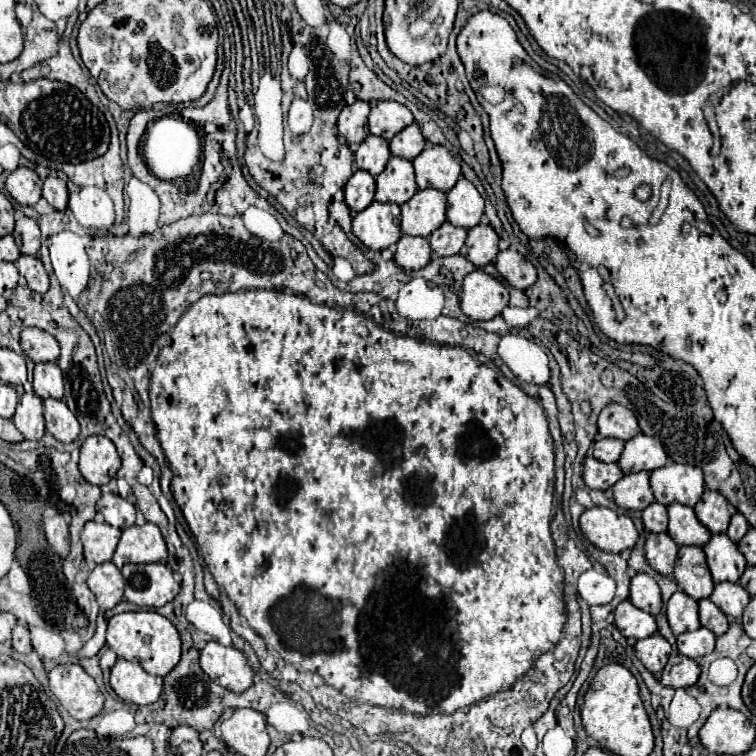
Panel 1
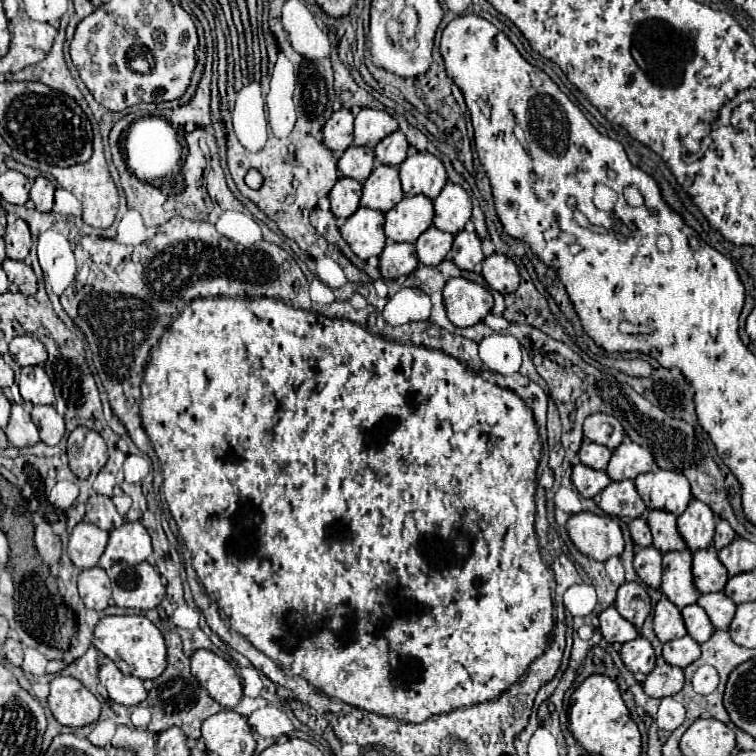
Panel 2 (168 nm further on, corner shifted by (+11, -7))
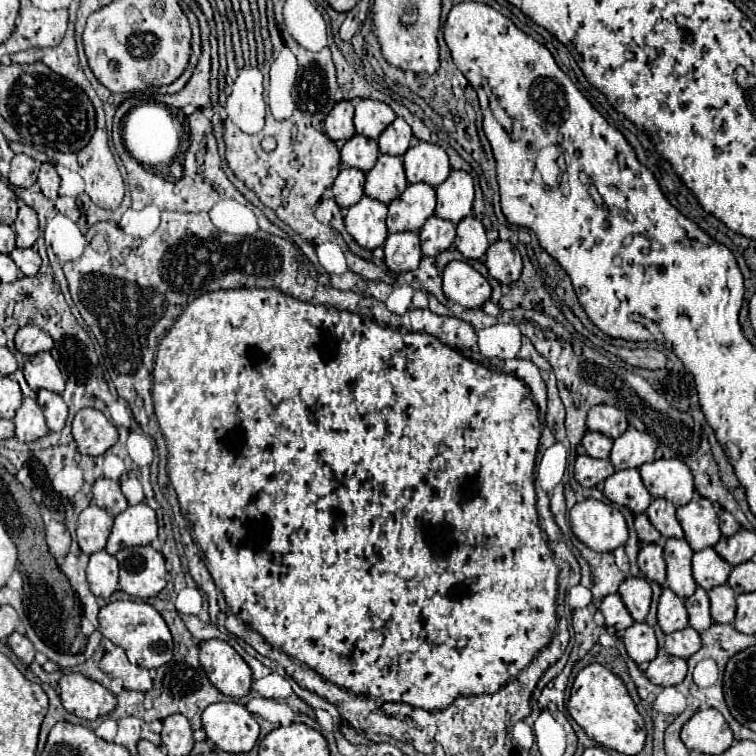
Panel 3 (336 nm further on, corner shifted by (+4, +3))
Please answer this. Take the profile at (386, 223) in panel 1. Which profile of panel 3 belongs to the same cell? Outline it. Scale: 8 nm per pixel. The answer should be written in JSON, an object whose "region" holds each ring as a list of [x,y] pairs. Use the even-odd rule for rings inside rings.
{"region":[[[364,195],[356,205],[352,205],[344,217],[346,231],[364,249],[376,249],[386,241],[386,205]]]}

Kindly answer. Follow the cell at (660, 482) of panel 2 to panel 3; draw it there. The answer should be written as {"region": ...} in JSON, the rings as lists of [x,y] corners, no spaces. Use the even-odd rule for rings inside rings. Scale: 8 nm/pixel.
{"region":[[[658,459],[640,467],[642,483],[652,497],[664,497],[682,507],[694,495],[694,479],[686,463],[678,459]]]}

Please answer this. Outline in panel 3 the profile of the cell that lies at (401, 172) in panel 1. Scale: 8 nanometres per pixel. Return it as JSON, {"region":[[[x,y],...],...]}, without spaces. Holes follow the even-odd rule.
{"region":[[[380,155],[376,165],[366,173],[364,193],[382,203],[390,203],[406,189],[408,181],[404,175],[402,157]]]}

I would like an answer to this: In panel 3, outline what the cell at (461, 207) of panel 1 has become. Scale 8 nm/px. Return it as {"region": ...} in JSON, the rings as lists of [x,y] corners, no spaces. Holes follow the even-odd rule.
{"region":[[[452,171],[448,179],[436,187],[436,215],[458,223],[472,213],[474,181],[466,171]]]}

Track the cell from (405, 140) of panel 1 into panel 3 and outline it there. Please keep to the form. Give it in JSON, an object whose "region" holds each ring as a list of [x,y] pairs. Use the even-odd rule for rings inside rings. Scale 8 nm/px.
{"region":[[[396,117],[378,137],[378,147],[380,153],[386,155],[404,155],[410,147],[410,141],[412,141],[410,125],[404,119]]]}

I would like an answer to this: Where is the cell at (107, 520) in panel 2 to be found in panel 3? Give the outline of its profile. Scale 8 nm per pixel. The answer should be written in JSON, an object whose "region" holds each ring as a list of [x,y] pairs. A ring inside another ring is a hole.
{"region":[[[106,477],[96,479],[96,483],[92,485],[92,495],[94,495],[94,501],[102,509],[106,509],[110,515],[118,515],[128,507],[128,501],[120,491],[118,481],[112,481],[112,479],[106,479]]]}

